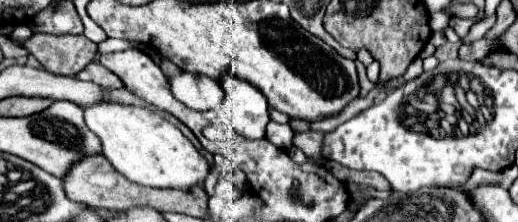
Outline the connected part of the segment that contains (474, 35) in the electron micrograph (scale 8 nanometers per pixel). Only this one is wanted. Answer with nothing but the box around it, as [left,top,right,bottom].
[462,18,496,44]

